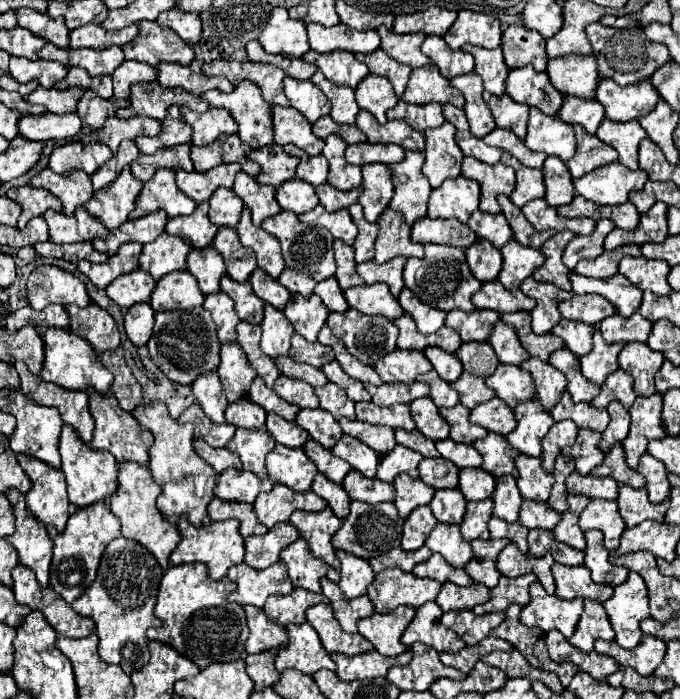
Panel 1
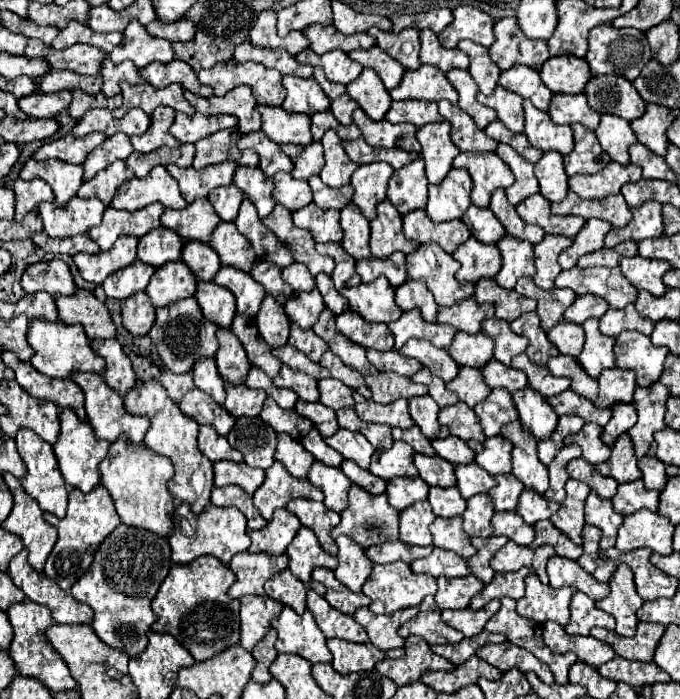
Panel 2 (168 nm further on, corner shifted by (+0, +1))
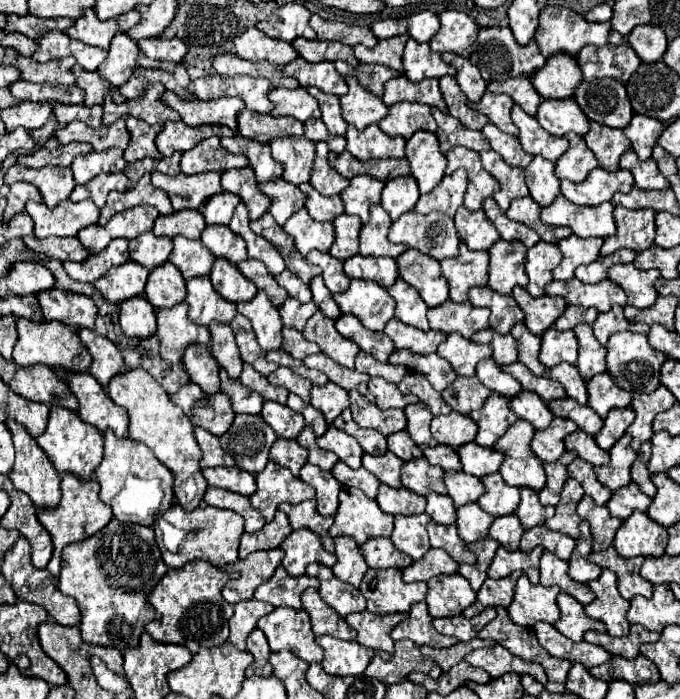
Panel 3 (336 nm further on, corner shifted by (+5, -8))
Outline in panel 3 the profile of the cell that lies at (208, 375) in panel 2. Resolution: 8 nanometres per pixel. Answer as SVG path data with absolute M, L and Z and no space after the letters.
M199 344L187 348L183 354L183 366L189 372L191 382L199 384L207 394L219 390L219 364L209 348L199 348Z

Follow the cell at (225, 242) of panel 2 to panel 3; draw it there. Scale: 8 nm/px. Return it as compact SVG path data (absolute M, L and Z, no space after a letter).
M205 226L201 234L201 242L217 258L227 258L231 264L239 264L241 260L249 258L243 238L233 234L229 226Z

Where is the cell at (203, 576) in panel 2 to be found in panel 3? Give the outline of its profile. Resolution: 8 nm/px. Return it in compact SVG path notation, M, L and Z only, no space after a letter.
M191 560L177 570L169 568L149 594L149 602L153 604L157 616L145 626L145 630L157 642L187 646L191 654L195 654L199 648L221 646L229 638L227 620L233 616L233 606L221 596L221 588L229 580L229 576L229 572L215 568L207 560Z

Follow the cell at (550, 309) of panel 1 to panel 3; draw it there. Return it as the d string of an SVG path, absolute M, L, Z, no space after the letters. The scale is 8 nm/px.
M515 286L513 288L513 298L521 306L525 314L525 326L533 332L539 334L545 332L549 326L555 324L555 320L565 312L567 302L563 298L553 298L553 296L541 296L533 298L525 288Z

